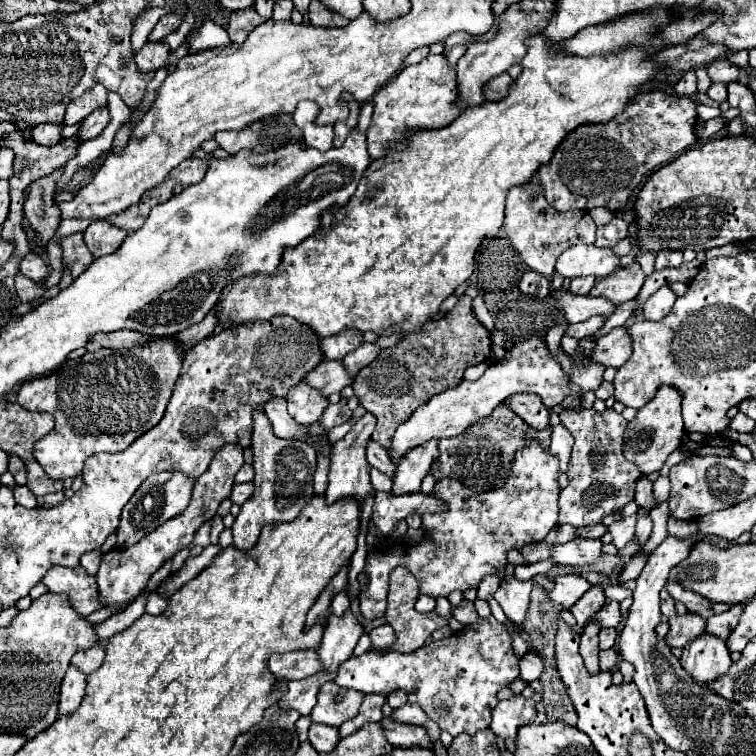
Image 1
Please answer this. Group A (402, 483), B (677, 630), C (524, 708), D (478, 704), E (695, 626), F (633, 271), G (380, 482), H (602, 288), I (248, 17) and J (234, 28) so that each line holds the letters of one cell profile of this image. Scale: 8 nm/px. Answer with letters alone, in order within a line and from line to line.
A
B E
C
D
F H
G
I J

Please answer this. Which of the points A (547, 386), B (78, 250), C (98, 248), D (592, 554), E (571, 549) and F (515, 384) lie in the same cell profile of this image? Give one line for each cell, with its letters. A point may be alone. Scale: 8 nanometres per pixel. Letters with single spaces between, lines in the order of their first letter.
A F
B
C
D E

